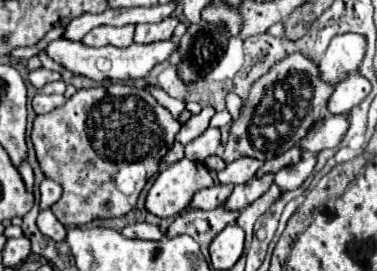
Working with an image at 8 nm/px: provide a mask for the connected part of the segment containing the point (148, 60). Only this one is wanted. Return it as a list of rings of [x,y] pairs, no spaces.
[[[55,39],[47,45],[47,55],[57,61],[61,67],[75,75],[89,77],[93,81],[105,81],[105,79],[115,79],[115,81],[127,81],[127,79],[143,79],[147,73],[161,61],[165,61],[171,53],[175,53],[177,45],[173,41],[159,41],[155,45],[129,45],[125,49],[105,45],[105,47],[87,47],[81,41],[67,41],[67,39]]]

